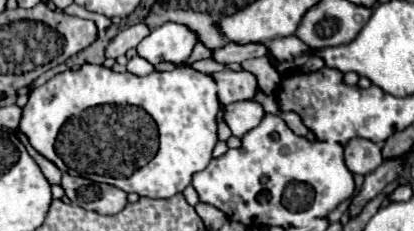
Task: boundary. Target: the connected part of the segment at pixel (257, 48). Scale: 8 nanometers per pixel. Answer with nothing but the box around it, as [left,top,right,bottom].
[211,43,269,63]

